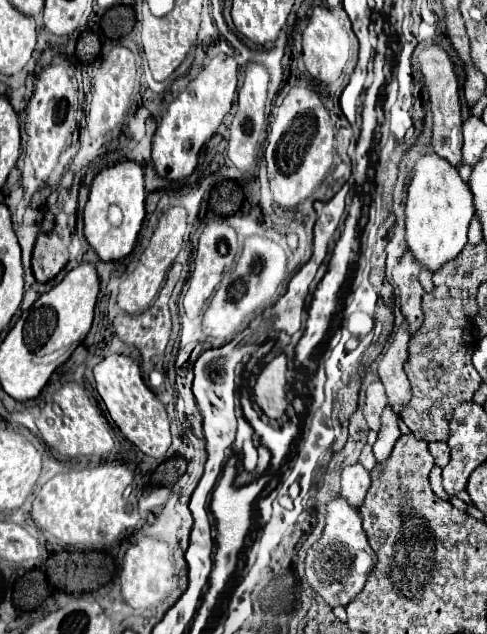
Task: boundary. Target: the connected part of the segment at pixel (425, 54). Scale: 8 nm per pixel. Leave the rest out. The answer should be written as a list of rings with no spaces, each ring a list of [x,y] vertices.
[[[428,44],[418,54],[420,68],[424,74],[426,90],[430,94],[430,108],[434,114],[434,134],[432,134],[432,150],[446,158],[450,164],[458,166],[462,160],[462,114],[460,114],[460,96],[458,96],[458,76],[454,70],[454,62],[444,48],[438,44]]]

